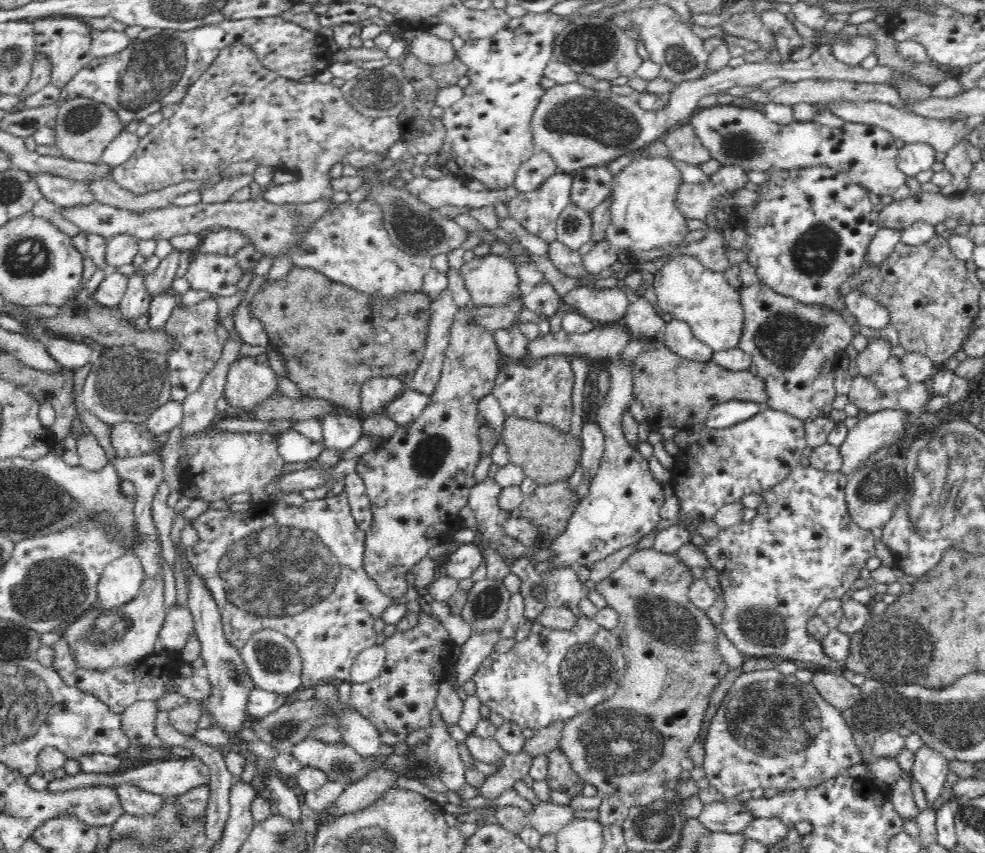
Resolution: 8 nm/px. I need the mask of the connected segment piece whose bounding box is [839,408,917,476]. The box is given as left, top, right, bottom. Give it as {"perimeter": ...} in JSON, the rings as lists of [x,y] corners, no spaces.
{"perimeter":[[[886,408],[886,410],[880,410],[872,414],[867,415],[863,420],[859,420],[858,423],[848,431],[846,440],[839,446],[841,455],[844,459],[844,464],[841,468],[841,473],[849,475],[856,471],[856,468],[862,466],[865,460],[868,460],[870,456],[874,455],[880,448],[890,448],[893,450],[896,444],[902,439],[902,436],[908,432],[910,428],[915,424],[915,420],[909,417],[911,412],[907,410],[896,410],[894,408]]]}

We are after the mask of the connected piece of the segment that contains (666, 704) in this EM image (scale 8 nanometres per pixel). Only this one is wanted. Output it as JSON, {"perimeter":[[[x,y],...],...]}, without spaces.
{"perimeter":[[[648,548],[634,550],[617,569],[602,581],[596,583],[592,591],[592,594],[599,598],[604,605],[614,609],[619,614],[618,626],[613,630],[613,633],[619,638],[621,651],[627,660],[627,669],[614,696],[608,697],[608,700],[597,704],[594,709],[580,713],[579,716],[570,719],[570,722],[566,723],[564,738],[560,742],[560,750],[564,751],[564,755],[568,757],[568,761],[572,765],[572,771],[580,776],[584,783],[594,785],[597,793],[601,796],[620,798],[628,808],[649,805],[656,800],[665,800],[666,784],[669,781],[674,782],[680,777],[683,770],[680,763],[687,758],[691,746],[699,737],[714,688],[718,686],[718,682],[726,676],[726,673],[731,670],[728,664],[724,662],[719,651],[720,639],[716,635],[714,623],[706,615],[706,612],[698,609],[690,600],[689,590],[694,579],[692,569],[687,564],[684,564],[676,553],[666,554],[658,552],[654,548]]]}

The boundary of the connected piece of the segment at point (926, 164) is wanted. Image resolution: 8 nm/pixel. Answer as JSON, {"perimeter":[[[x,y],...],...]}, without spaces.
{"perimeter":[[[905,144],[897,154],[897,167],[906,176],[916,176],[918,172],[931,170],[936,162],[936,151],[928,144]]]}

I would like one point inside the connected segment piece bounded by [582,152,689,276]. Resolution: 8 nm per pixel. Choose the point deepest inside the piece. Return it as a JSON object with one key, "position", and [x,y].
{"position":[644,217]}

